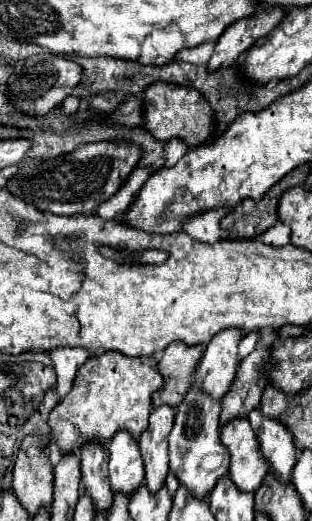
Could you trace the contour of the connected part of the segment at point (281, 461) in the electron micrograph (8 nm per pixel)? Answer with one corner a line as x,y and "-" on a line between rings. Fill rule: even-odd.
254,408
250,414
250,424
256,430
260,438
260,448
264,458
270,462
270,470
284,482
288,484
292,468
296,464
296,446
294,446
294,436
282,422
274,418
266,418
258,408

